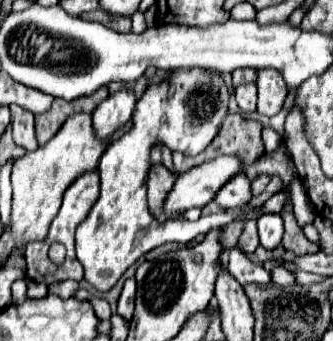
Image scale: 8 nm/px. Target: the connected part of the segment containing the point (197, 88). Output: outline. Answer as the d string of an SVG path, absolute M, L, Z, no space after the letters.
M173 72L171 82L151 84L143 98L135 106L133 128L119 140L111 142L103 152L97 172L101 176L101 194L93 204L89 216L77 226L75 248L77 260L85 270L85 280L99 292L111 290L123 272L147 254L151 248L165 242L189 242L197 234L207 234L211 228L227 225L244 216L247 221L258 220L266 213L280 213L291 194L281 190L273 194L262 207L240 209L238 214L229 210L219 214L201 216L197 222L189 220L167 220L157 222L149 212L145 198L145 178L151 166L149 150L155 142L163 142L170 150L179 150L187 156L197 156L209 146L227 114L229 88L223 84L219 74L211 72Z

